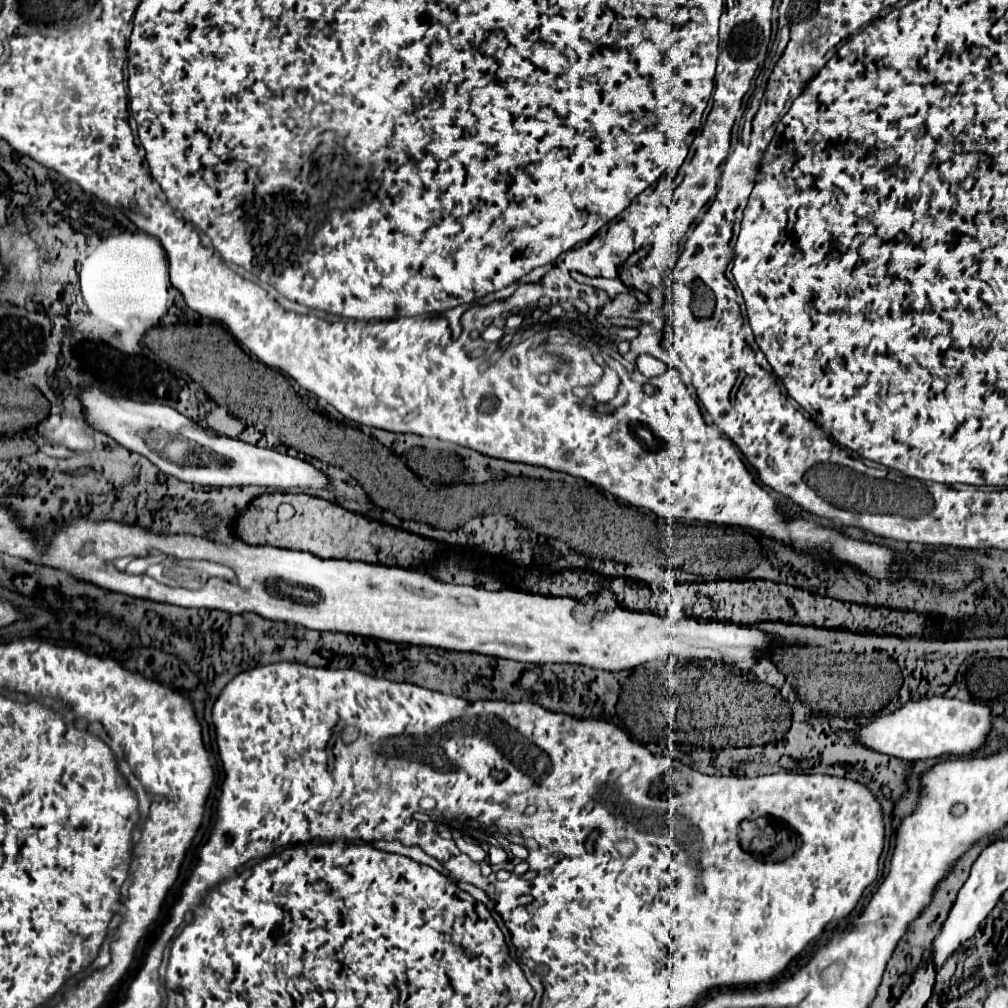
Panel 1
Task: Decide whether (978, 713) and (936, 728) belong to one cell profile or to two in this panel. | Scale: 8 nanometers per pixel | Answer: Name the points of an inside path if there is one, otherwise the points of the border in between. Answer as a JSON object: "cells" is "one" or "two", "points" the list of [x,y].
{"cells":"one","points":[[958,719]]}

